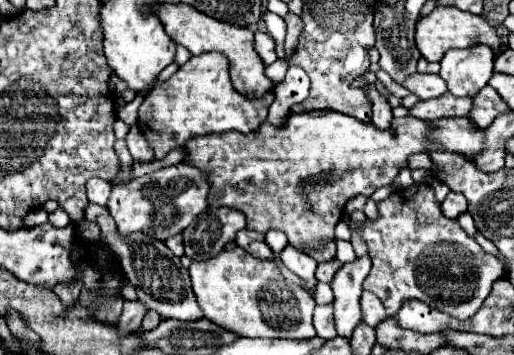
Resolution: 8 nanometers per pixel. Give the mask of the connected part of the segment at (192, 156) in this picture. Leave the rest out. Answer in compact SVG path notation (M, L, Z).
M329 109L291 113L283 125L261 123L253 133L219 133L205 137L191 137L183 149L183 163L193 165L205 173L209 181L209 209L229 207L245 213L247 227L259 233L279 229L287 235L293 247L319 249L327 239L335 237L335 225L343 217L345 203L357 195L371 197L379 187L391 185L401 169L409 167L409 157L415 153L429 153L443 149L449 153L461 153L475 157L485 149L485 129L479 129L469 117L441 117L433 121L421 121L413 115L395 117L389 129L377 129L371 121L357 121L355 117L341 115Z

